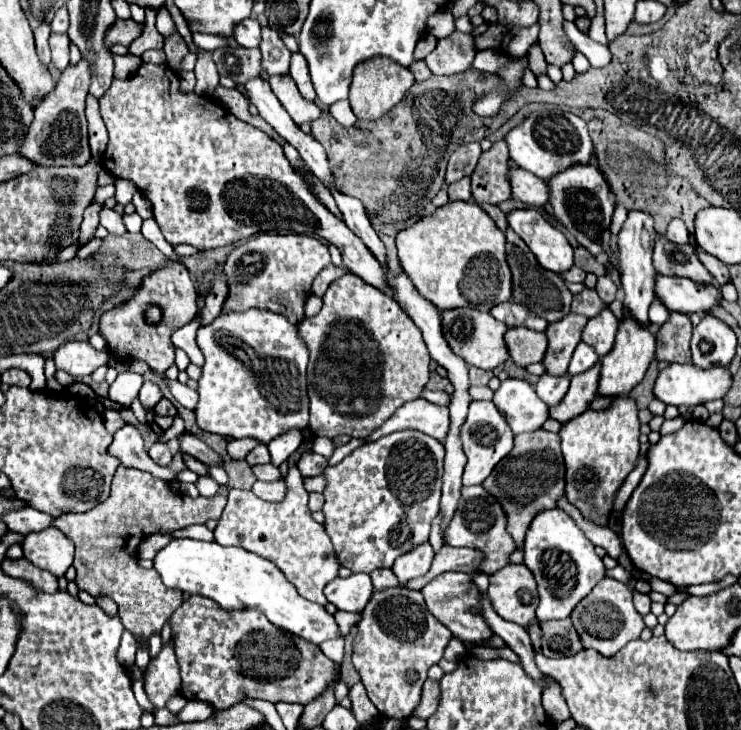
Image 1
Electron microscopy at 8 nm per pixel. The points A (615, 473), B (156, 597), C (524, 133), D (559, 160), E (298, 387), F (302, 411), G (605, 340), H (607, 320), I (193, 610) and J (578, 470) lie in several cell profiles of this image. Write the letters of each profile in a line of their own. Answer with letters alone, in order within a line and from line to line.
A J
B
C D
E F
G H
I

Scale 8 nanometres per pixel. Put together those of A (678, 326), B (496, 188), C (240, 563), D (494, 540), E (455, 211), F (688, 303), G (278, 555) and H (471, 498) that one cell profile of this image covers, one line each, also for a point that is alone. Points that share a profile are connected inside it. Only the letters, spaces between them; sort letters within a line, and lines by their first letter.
A
B
C
D H
E
F
G

